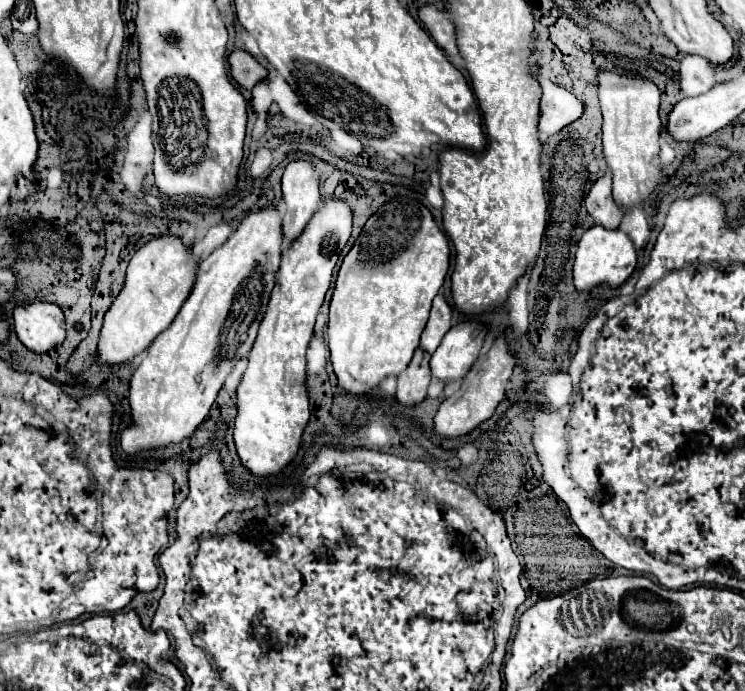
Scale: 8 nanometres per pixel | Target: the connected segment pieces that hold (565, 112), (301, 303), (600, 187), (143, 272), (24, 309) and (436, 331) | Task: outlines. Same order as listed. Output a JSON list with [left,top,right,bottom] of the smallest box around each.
[[536,75,582,135],[234,201,352,477],[584,175,624,229],[96,235,196,365],[14,299,66,353],[420,295,452,355]]

